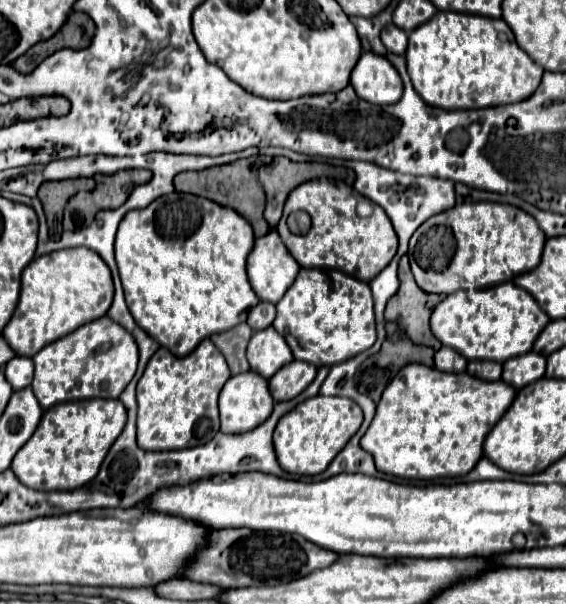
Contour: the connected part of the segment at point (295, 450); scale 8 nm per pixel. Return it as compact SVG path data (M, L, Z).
M315 395L299 403L293 411L289 411L279 419L273 433L277 461L287 473L319 475L329 467L329 463L347 445L347 441L359 431L361 423L363 423L363 411L351 399Z

